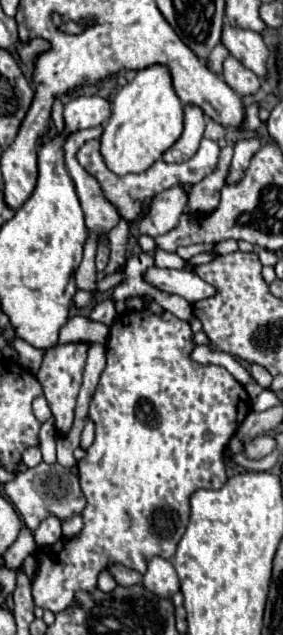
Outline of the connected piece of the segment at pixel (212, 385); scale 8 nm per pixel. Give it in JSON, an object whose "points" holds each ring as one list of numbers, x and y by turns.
{"points":[[128,309,112,323,106,341,106,369,90,401,90,419,94,421,96,437,86,457,78,461,80,485,88,499,82,511,84,529,68,541,58,541,34,551,38,559,38,573,32,581,36,607,53,613,64,611,68,605,76,603,76,589,96,589,98,573,112,563,144,573,154,555,170,559,188,525,190,495,200,487,220,489,228,479,224,445,228,445,240,421,244,421,246,413,252,409,252,399,244,385,224,367,200,365,190,359,194,349,192,337,194,333,188,321,174,317,170,311,158,315,152,309]]}

